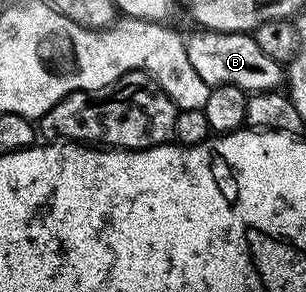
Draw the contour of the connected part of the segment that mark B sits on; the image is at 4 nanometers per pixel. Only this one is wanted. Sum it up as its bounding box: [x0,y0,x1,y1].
[185,29,284,93]

